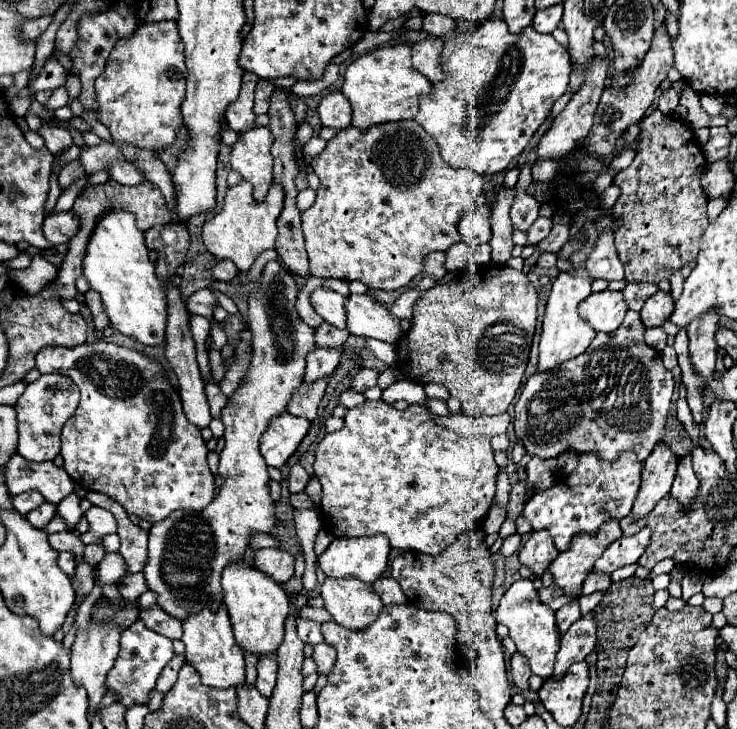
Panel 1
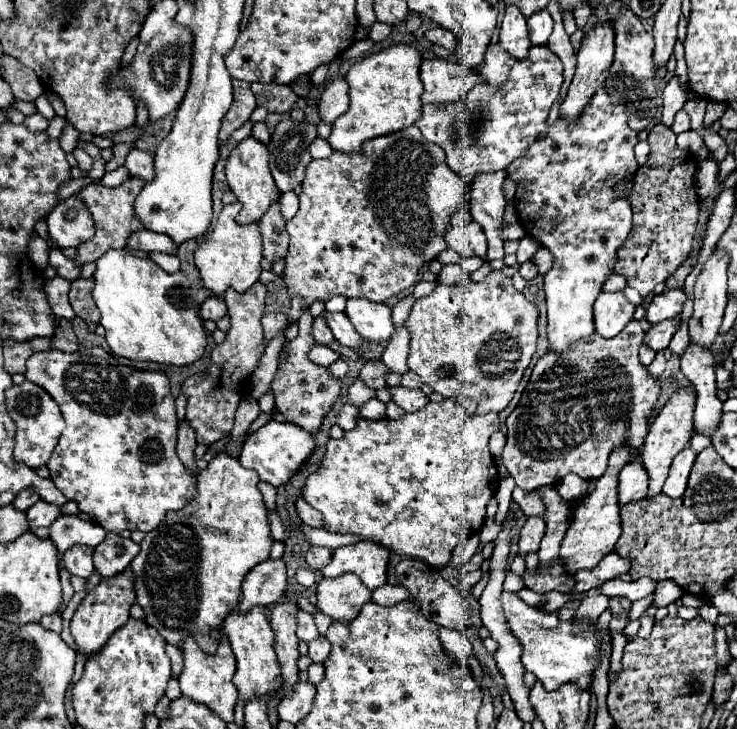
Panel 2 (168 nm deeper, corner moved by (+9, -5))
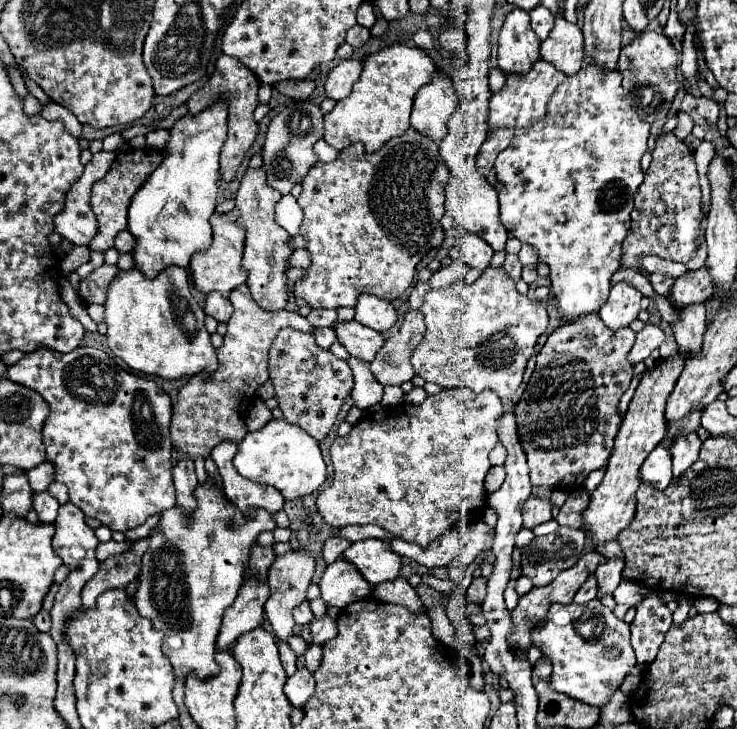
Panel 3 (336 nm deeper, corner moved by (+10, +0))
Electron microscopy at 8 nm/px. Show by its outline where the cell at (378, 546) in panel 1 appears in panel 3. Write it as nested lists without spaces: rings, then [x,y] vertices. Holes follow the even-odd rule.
[[[383,540],[353,542],[343,556],[355,564],[355,568],[371,586],[395,580],[401,570],[401,556],[395,554]]]

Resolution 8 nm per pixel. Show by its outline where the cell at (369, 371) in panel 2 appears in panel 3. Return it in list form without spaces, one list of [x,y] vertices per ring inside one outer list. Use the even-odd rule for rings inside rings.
[[[409,310],[405,314],[403,326],[397,334],[385,340],[385,346],[371,362],[371,372],[383,386],[395,384],[401,386],[403,382],[413,380],[415,372],[411,366],[411,354],[421,344],[427,328],[423,322],[423,314],[419,310]]]

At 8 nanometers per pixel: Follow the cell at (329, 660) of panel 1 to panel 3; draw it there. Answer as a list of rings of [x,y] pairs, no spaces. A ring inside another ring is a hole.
[[[325,614],[325,616],[319,618],[319,620],[313,620],[309,626],[311,626],[313,644],[325,644],[325,640],[331,640],[333,636],[337,636],[335,618],[331,618],[329,614]]]

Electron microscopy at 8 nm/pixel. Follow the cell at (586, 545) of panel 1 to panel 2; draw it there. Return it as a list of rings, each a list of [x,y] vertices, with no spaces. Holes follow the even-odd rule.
[[[616,449],[610,455],[608,461],[608,469],[606,473],[596,479],[596,487],[590,495],[586,495],[576,511],[574,517],[570,521],[570,527],[564,535],[564,541],[560,545],[560,559],[564,565],[564,575],[572,577],[574,573],[582,571],[582,569],[594,569],[598,565],[598,561],[610,553],[622,533],[620,529],[620,509],[618,509],[618,497],[616,497],[616,483],[618,483],[618,473],[620,469],[630,463],[634,457],[630,457],[630,453],[626,453],[626,449]]]

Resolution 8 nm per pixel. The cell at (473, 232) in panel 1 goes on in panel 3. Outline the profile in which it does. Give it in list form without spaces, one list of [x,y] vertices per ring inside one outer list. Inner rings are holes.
[[[467,232],[459,238],[457,242],[459,246],[463,246],[463,260],[469,268],[477,268],[481,272],[485,272],[491,264],[493,258],[493,248],[489,248],[489,244],[485,244],[485,240],[477,240],[477,236],[469,236]]]

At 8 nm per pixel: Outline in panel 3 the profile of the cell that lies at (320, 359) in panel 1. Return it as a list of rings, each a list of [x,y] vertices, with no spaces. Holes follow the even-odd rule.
[[[315,328],[315,330],[313,330],[313,336],[315,336],[315,340],[317,340],[317,344],[319,344],[321,348],[329,348],[329,346],[337,340],[333,328]]]

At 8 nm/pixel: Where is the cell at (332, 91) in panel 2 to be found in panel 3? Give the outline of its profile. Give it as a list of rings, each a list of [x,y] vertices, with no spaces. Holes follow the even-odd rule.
[[[361,56],[361,58],[347,58],[347,60],[339,62],[329,72],[329,76],[325,80],[325,94],[327,94],[327,98],[341,100],[341,98],[349,96],[353,84],[359,80],[359,74],[363,70],[363,62],[365,62],[365,56]]]

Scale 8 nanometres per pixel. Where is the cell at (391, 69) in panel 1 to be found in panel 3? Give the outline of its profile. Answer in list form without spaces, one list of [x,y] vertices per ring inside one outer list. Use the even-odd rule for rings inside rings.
[[[395,44],[371,54],[365,60],[361,78],[355,82],[353,92],[339,100],[335,108],[325,114],[323,140],[337,150],[347,148],[353,142],[363,142],[367,152],[377,152],[385,142],[395,136],[403,136],[409,130],[409,112],[417,90],[431,82],[435,64],[421,48],[409,48]]]

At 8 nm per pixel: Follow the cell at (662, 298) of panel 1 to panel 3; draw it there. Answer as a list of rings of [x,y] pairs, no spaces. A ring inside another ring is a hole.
[[[705,268],[685,272],[683,276],[677,278],[669,302],[673,306],[687,306],[687,304],[697,304],[697,302],[707,302],[713,296],[713,288],[715,288],[713,278]]]

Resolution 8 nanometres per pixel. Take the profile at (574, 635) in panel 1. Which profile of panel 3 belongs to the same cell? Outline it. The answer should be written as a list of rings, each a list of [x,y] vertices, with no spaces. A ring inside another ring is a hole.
[[[621,556],[615,558],[605,558],[603,564],[597,566],[597,582],[599,582],[599,592],[601,594],[611,594],[617,584],[621,582],[621,570],[625,566],[625,560]]]

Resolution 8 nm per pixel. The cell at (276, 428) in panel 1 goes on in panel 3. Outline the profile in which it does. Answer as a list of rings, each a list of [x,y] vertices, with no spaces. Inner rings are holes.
[[[271,420],[261,430],[249,432],[239,442],[233,466],[241,476],[277,488],[285,500],[303,498],[315,492],[327,480],[319,442],[315,442],[305,430],[289,424],[287,420]]]

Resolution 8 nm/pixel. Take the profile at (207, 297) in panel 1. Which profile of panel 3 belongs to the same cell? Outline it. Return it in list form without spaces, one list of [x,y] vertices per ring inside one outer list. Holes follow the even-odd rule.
[[[213,292],[207,296],[207,302],[205,302],[205,314],[207,316],[213,316],[217,322],[227,322],[233,314],[233,306],[227,298],[223,298],[221,294]]]

